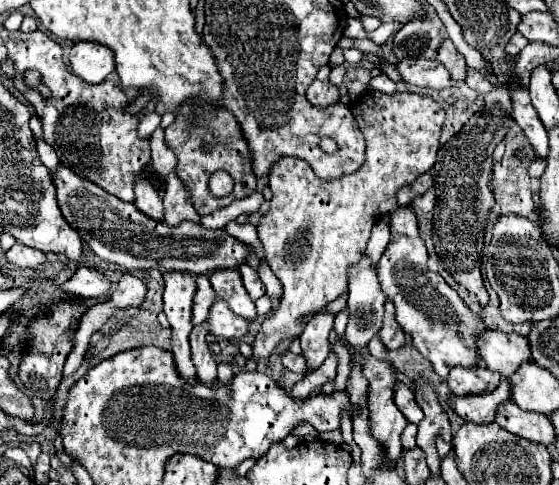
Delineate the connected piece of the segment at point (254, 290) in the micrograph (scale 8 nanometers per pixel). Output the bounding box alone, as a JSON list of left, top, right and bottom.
[237,263,265,301]

